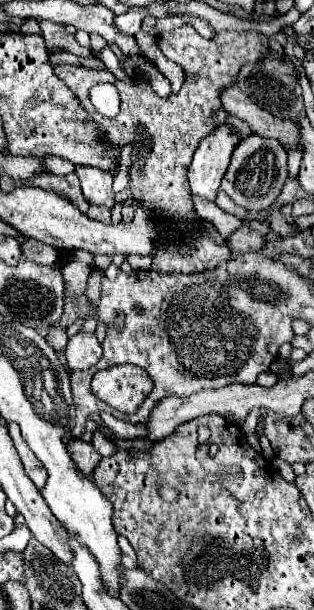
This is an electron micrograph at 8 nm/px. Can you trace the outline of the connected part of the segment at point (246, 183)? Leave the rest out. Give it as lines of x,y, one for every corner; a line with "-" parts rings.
251,134
249,138
241,140
241,144
237,144
237,148
231,156
229,170
223,176
221,190
235,204
239,204
247,210
267,210
275,202
275,198
279,196
287,176
289,176
289,172
287,172
287,150
283,148
283,144
275,138

